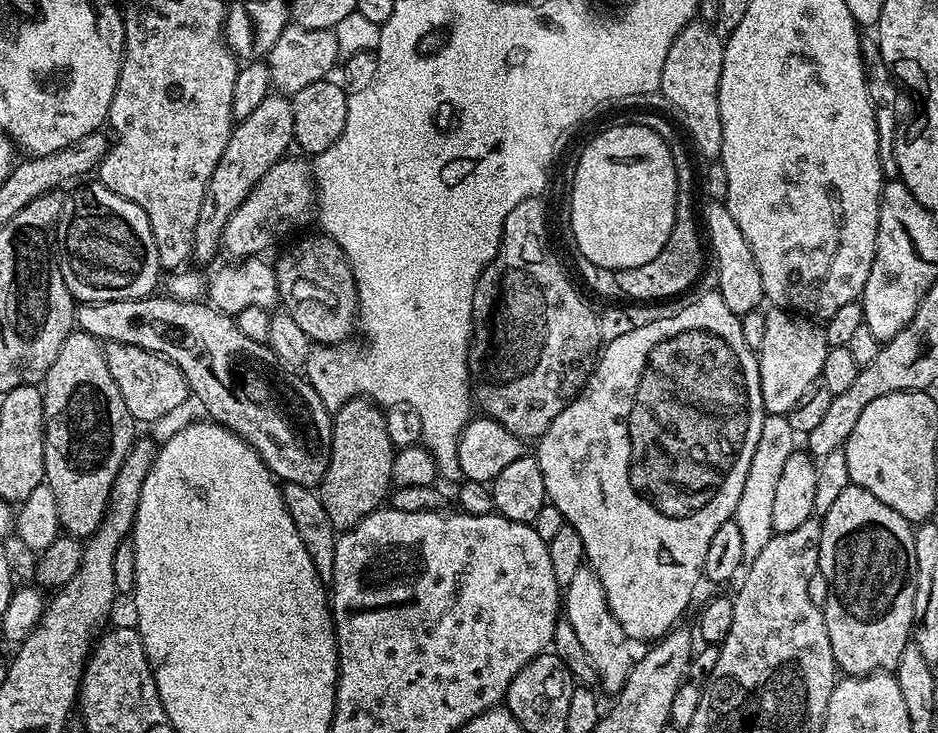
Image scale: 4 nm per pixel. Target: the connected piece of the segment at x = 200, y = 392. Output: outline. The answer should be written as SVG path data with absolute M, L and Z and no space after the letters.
M167 294L101 304L80 302L74 308L74 324L79 331L90 334L101 342L137 344L174 362L186 378L189 393L195 399L197 396L201 406L209 412L205 413L215 423L223 424L225 428L241 436L263 458L273 476L284 482L300 483L310 489L315 489L323 482L330 466L333 413L328 411L322 398L318 398L303 375L285 365L268 344L246 338L246 334L238 330L235 319L212 307L211 303L176 300Z

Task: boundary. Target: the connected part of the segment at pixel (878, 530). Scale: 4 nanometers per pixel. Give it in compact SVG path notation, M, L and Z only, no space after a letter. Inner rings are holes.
M851 483L846 490L842 490L842 494L838 494L834 506L826 510L820 520L820 529L822 542L818 571L828 583L828 597L822 611L837 669L849 677L869 676L872 672L895 669L898 658L902 658L902 650L910 642L916 620L916 533L913 525L902 518L898 510L890 510L886 502L878 502L870 490L862 490L862 486Z

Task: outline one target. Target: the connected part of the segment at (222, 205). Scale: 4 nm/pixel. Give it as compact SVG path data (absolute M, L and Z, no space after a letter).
M270 94L262 98L261 104L244 120L233 127L232 137L214 166L214 174L208 179L208 185L202 198L202 210L198 210L198 226L194 226L194 246L192 255L195 263L208 264L221 251L224 242L226 222L242 206L242 202L254 190L254 186L274 166L277 160L289 155L288 147L294 144L294 110L292 101L284 94Z

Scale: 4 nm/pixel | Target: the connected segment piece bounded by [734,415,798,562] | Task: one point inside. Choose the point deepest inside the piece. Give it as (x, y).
(755, 509)

